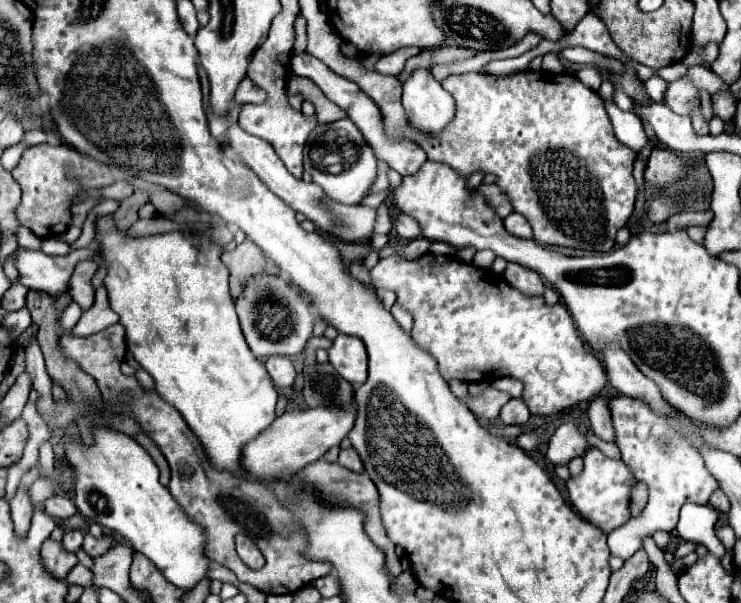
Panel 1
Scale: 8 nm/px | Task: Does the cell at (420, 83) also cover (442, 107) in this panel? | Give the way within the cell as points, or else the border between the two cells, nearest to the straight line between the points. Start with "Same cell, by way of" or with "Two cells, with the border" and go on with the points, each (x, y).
Same cell, by way of (423, 96), (440, 104)

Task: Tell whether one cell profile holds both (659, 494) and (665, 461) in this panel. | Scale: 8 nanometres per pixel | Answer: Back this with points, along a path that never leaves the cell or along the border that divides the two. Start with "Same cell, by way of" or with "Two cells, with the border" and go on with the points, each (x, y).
Same cell, by way of (664, 497)

